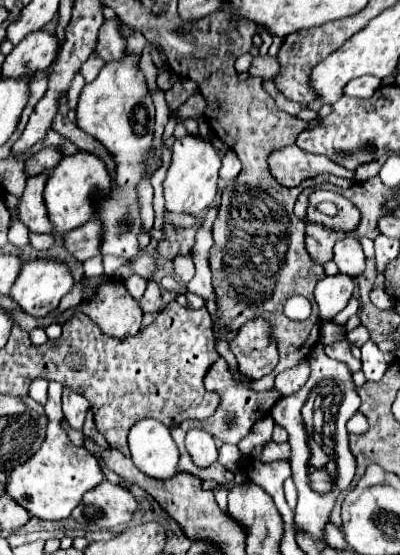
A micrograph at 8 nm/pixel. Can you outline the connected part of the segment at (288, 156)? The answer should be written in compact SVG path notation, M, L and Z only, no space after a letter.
M296 145L272 151L268 157L268 167L272 177L286 187L296 187L300 181L320 173L334 173L338 177L354 177L352 171L344 167L336 167L336 163L324 159L322 155L300 151Z

